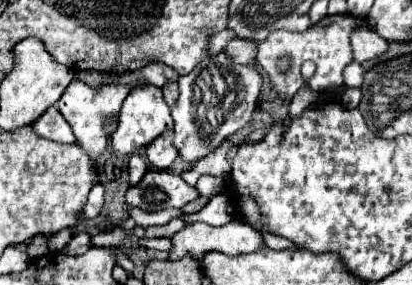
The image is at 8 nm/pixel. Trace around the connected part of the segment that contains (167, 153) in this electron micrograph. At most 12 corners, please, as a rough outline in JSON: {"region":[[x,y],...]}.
{"region":[[174,131],[162,133],[146,149],[148,161],[168,169],[178,157]]}

